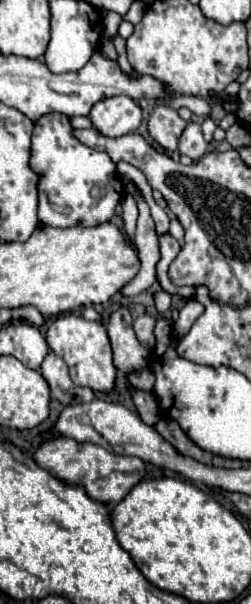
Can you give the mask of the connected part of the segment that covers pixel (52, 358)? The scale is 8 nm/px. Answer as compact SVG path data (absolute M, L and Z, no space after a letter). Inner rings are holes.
M47 353L45 361L41 363L41 375L45 377L45 381L49 383L51 389L51 397L61 401L63 405L73 405L73 403L89 403L95 399L91 389L85 387L77 387L73 385L69 373L67 373L67 365L61 357L57 357L55 353Z

